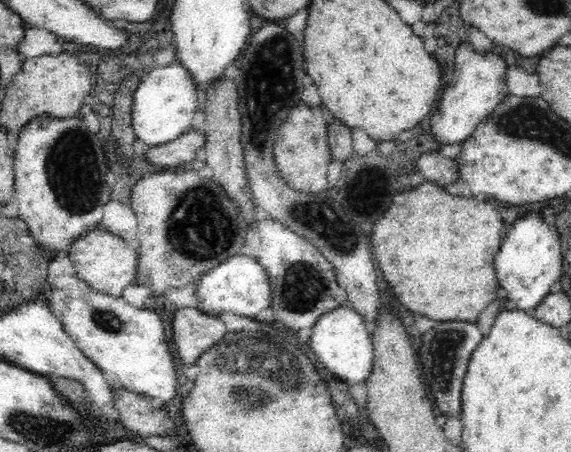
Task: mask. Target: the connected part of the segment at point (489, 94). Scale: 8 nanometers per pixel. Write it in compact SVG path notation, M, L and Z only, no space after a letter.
M471 43L460 44L455 53L451 82L447 83L443 96L440 96L437 112L431 116L431 134L437 138L437 142L453 144L471 137L477 126L485 121L508 95L505 74L507 62L497 51L491 54L479 53L473 49Z

